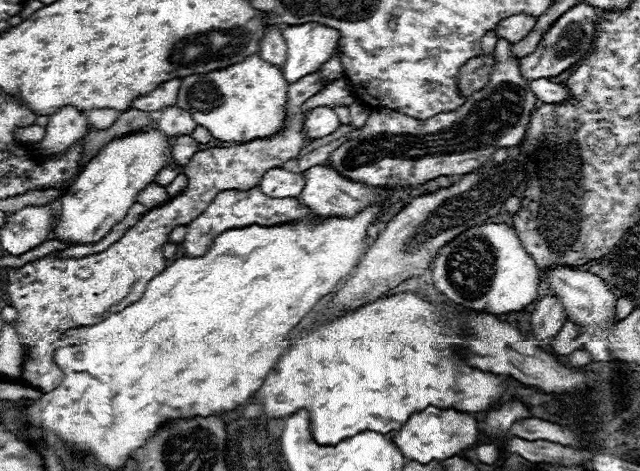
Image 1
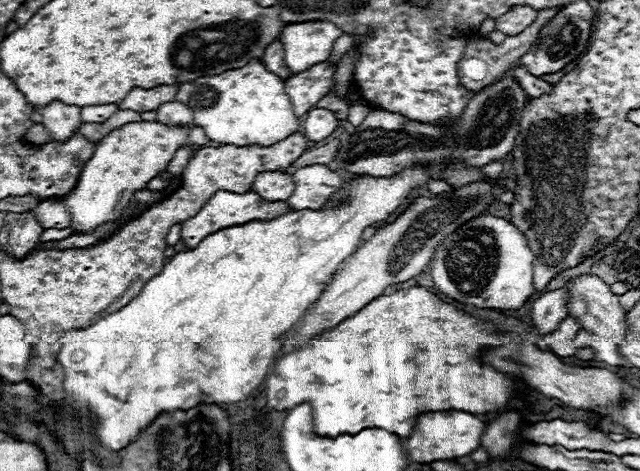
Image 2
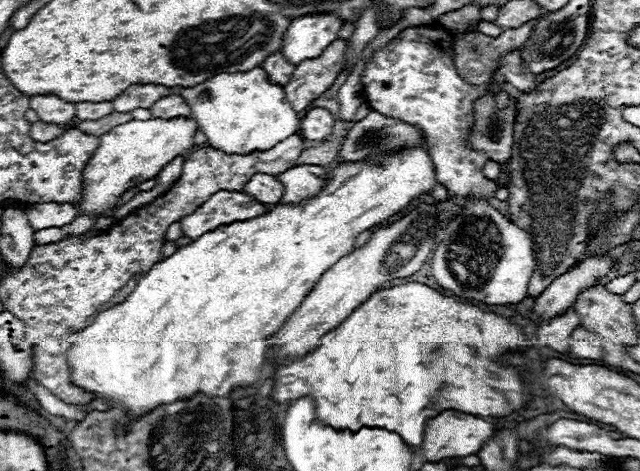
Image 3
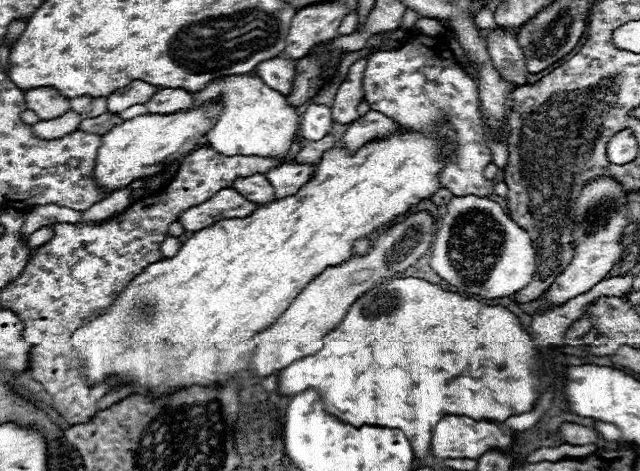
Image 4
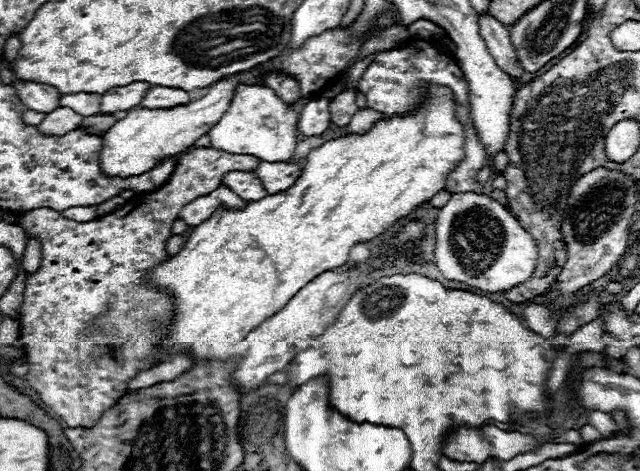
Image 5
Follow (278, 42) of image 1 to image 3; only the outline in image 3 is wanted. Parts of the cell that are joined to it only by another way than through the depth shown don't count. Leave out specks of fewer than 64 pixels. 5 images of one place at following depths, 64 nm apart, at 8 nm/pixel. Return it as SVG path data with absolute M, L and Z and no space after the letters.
M280 50L274 52L274 54L270 54L260 66L266 70L266 74L270 76L270 80L274 84L280 84L280 86L286 86L286 82L290 82L290 76L294 74L294 66L290 66L290 62L284 60L284 56L282 56Z

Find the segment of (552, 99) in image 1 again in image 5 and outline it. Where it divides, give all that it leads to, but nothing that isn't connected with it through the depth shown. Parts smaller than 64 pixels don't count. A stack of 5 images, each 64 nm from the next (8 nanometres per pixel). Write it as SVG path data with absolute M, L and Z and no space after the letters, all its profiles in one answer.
M482 16L478 22L480 22L480 34L486 42L486 48L496 60L496 64L500 66L500 70L504 70L510 78L520 78L524 74L524 68L520 66L508 28L502 26L498 20L494 20L492 16Z

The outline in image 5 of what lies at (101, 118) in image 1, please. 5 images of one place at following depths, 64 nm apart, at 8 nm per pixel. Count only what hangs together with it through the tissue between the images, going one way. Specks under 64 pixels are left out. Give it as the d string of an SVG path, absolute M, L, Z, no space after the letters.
M66 94L60 98L62 106L66 108L72 108L74 112L82 114L84 118L86 116L96 116L100 114L100 104L102 104L102 98L98 94Z

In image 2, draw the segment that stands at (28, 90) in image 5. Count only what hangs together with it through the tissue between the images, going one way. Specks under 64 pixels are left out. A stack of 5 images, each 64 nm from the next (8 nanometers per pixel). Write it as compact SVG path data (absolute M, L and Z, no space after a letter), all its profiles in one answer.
M52 102L50 106L46 106L46 108L38 110L38 112L44 116L42 124L46 126L46 130L50 134L48 142L66 142L68 138L72 138L72 134L82 124L78 106Z

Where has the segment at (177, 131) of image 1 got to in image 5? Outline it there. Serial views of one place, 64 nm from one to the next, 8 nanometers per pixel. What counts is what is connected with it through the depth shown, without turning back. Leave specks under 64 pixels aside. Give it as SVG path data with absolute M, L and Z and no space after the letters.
M152 86L146 94L146 98L140 102L140 106L144 106L144 108L176 108L176 106L182 106L188 102L190 102L190 96L186 90Z

